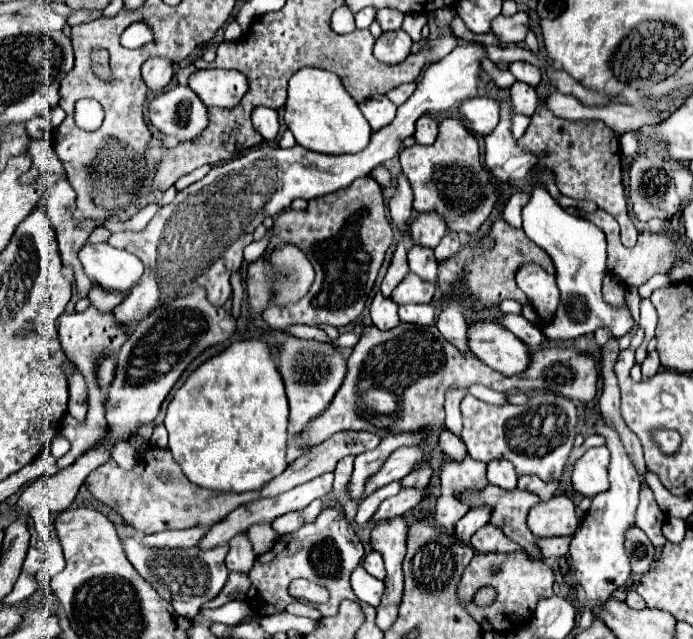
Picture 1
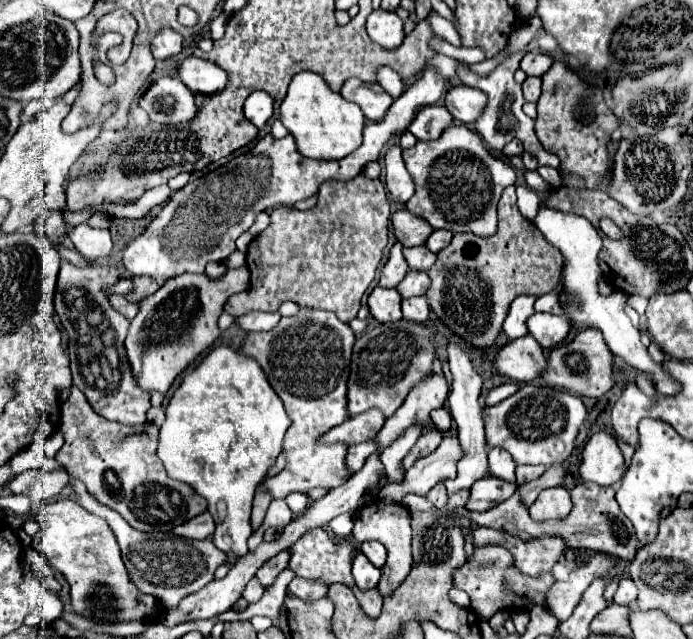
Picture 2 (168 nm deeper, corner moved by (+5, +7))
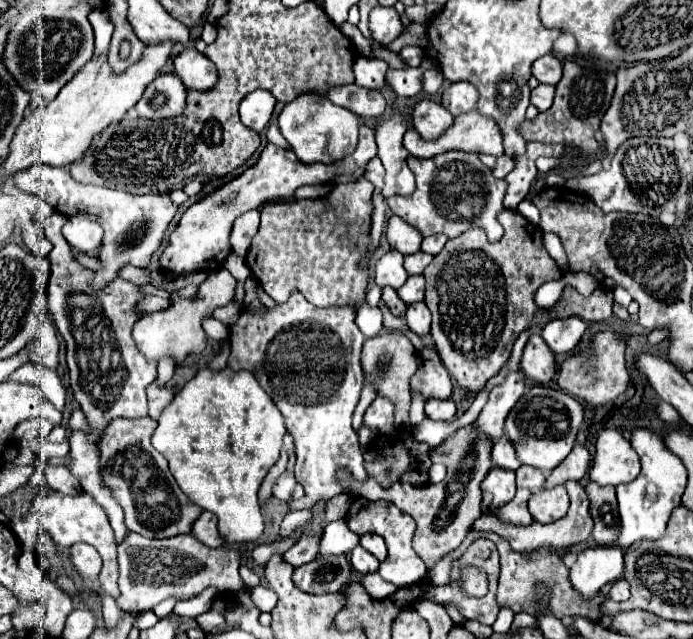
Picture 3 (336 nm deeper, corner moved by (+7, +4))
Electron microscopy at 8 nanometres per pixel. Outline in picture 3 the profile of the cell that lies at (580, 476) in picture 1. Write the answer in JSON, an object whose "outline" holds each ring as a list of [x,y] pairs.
{"outline":[[[607,429],[595,443],[595,459],[589,477],[601,485],[619,485],[637,479],[641,463],[631,443],[615,429]]]}

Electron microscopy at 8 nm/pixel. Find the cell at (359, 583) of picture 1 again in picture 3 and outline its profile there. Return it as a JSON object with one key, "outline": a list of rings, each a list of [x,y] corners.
{"outline":[[[357,545],[351,551],[351,563],[353,563],[353,569],[359,573],[375,573],[379,567],[379,561],[361,545]]]}

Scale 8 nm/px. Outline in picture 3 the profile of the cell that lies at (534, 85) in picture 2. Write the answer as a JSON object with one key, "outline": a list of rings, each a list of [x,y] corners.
{"outline":[[[539,85],[531,91],[531,103],[539,111],[547,111],[553,105],[553,97],[555,97],[555,87],[553,85]]]}

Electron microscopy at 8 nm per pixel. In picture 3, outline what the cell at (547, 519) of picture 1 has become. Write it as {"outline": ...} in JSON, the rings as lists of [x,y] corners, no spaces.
{"outline":[[[557,485],[553,489],[541,489],[531,495],[529,511],[533,519],[539,523],[553,523],[561,519],[569,509],[569,495],[565,485]]]}

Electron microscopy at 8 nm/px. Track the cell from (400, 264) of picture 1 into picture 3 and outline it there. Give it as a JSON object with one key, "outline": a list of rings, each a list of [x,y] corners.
{"outline":[[[395,249],[385,253],[375,265],[375,283],[381,287],[389,285],[393,289],[399,289],[407,281],[407,277],[409,275],[403,269],[403,255]]]}

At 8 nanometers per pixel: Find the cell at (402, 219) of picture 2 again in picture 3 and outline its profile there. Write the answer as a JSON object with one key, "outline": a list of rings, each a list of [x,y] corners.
{"outline":[[[391,217],[387,223],[387,241],[391,249],[397,249],[403,255],[413,255],[419,251],[421,233],[415,227],[409,227],[401,217]]]}

